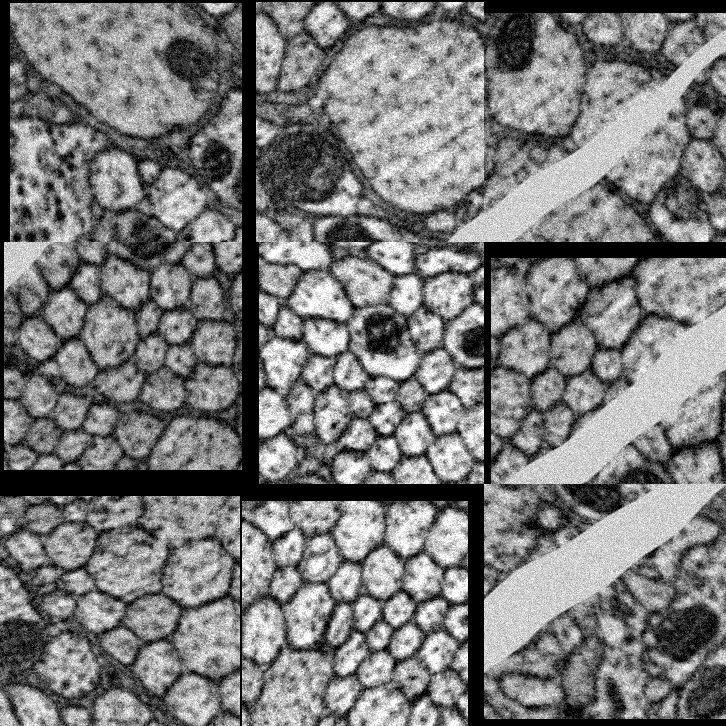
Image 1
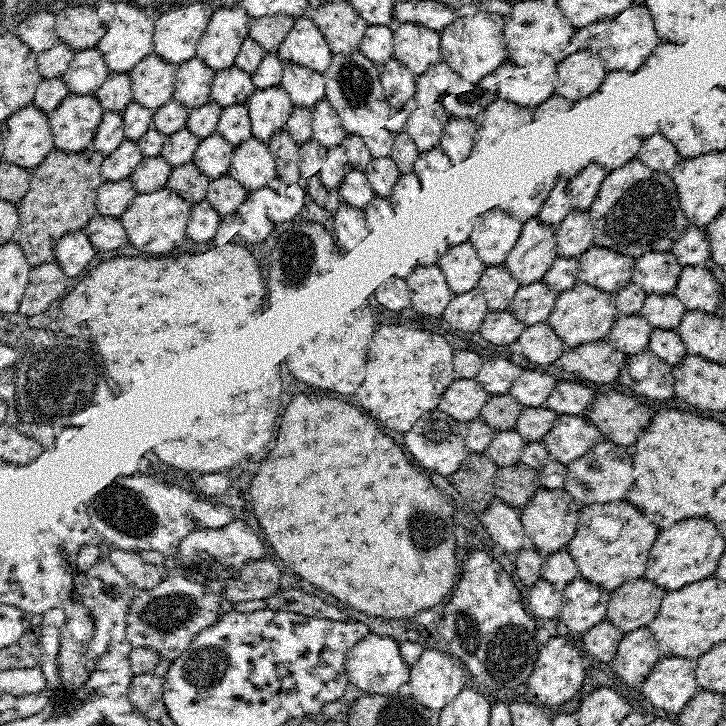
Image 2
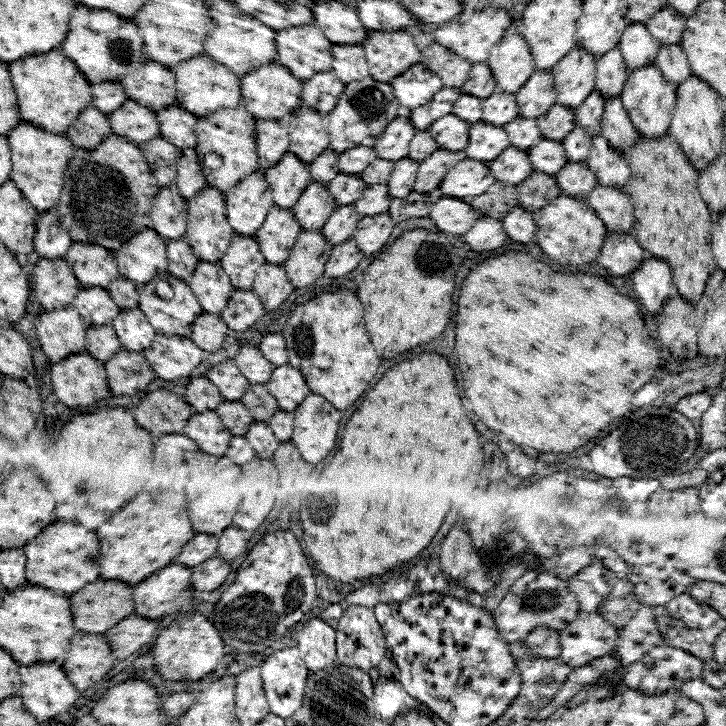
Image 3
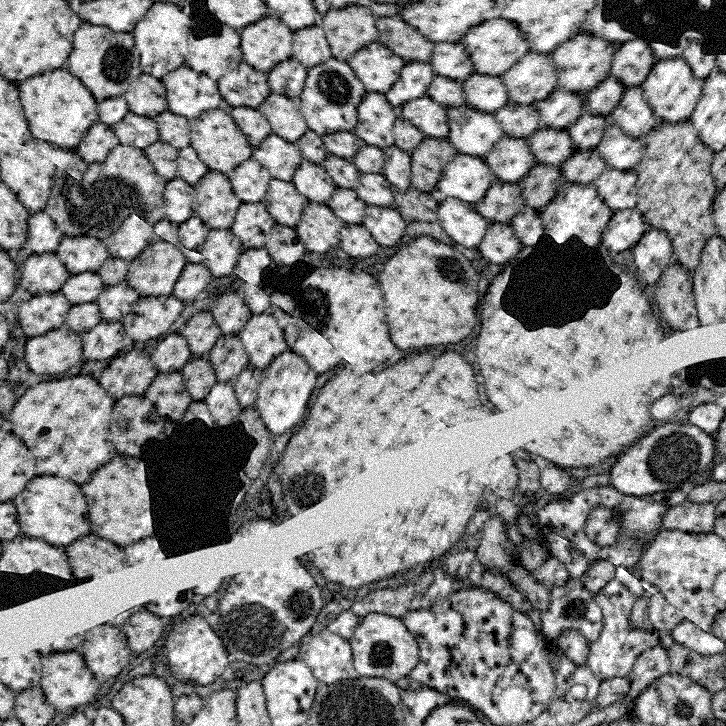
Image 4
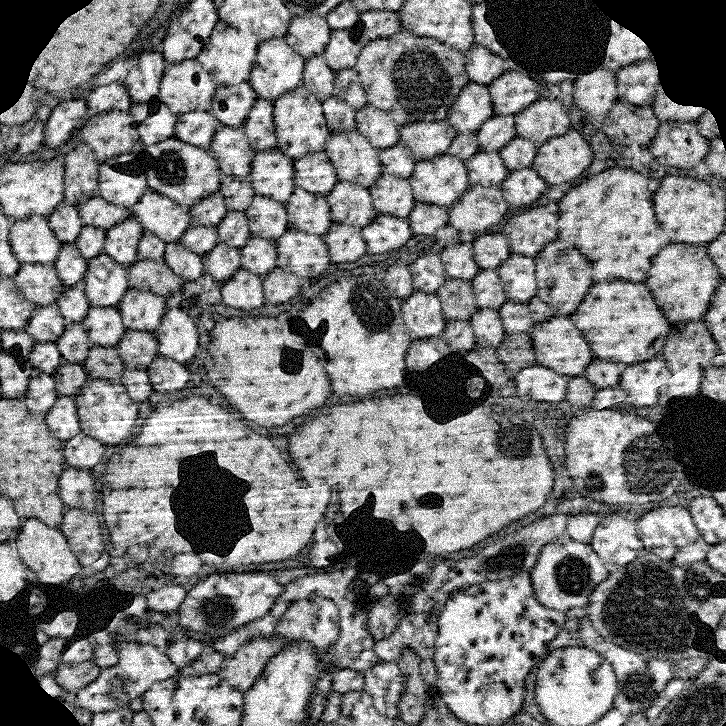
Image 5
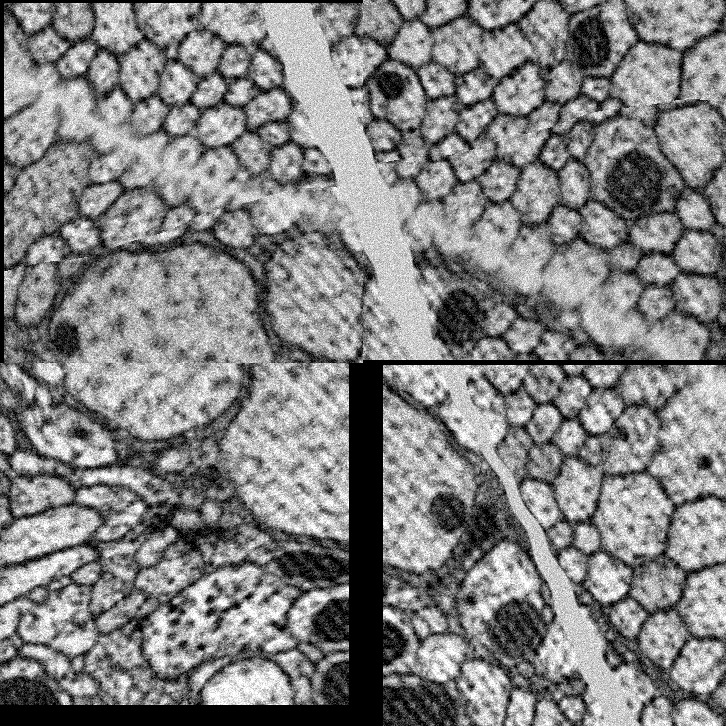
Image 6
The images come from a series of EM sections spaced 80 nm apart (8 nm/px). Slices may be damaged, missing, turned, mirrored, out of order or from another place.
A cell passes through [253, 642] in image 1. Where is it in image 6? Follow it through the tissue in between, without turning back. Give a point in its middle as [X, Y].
[29, 134]

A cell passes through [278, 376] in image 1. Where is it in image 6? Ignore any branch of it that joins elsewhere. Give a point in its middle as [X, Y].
[273, 104]

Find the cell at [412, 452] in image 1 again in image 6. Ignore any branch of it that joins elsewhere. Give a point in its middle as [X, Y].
[438, 179]

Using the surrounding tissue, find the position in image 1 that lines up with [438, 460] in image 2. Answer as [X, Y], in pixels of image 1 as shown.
[684, 236]

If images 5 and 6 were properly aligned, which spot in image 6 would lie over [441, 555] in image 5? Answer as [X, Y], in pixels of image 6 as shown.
[263, 527]

